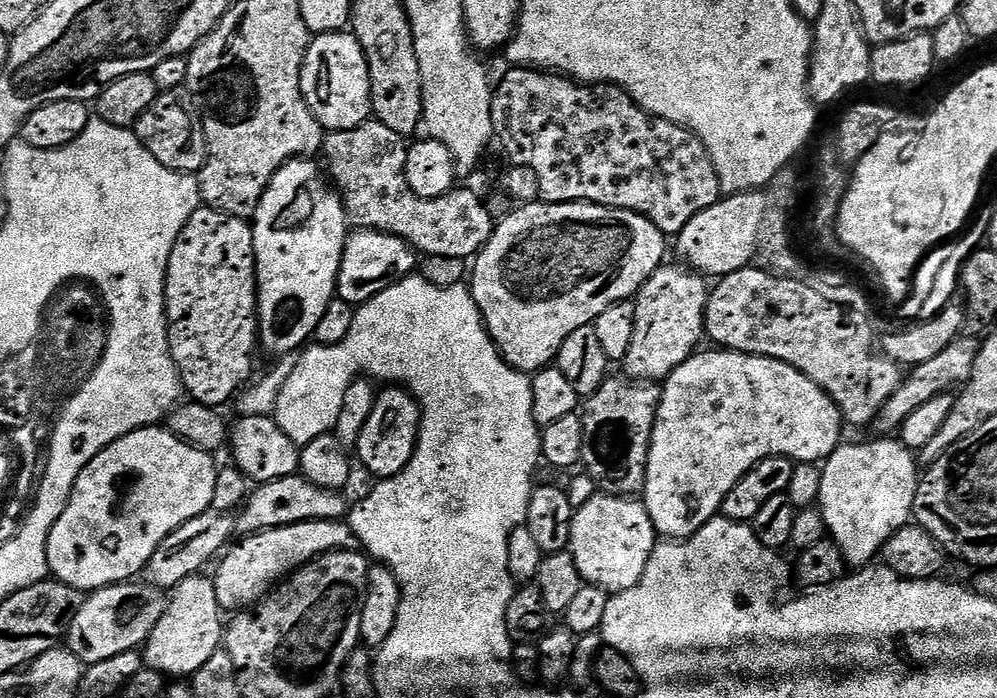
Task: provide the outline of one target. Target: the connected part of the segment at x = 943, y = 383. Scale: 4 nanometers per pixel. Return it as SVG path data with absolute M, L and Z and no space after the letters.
M964 336L957 338L950 346L946 346L946 350L942 350L942 354L938 354L938 358L930 358L930 362L922 362L915 365L911 369L912 372L907 373L906 378L901 379L900 385L894 390L894 394L880 408L880 413L874 421L874 428L877 428L882 435L888 436L899 433L900 428L906 422L906 418L910 418L910 414L914 414L914 410L918 410L918 406L923 406L925 402L930 402L930 398L935 396L943 396L951 393L951 388L959 389L961 386L967 385L968 379L972 376L974 370L974 358L978 358L978 350L981 341L975 336Z

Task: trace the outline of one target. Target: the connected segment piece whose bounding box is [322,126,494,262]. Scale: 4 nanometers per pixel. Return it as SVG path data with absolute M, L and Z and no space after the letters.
M361 126L353 132L328 132L322 145L322 157L328 163L327 179L340 197L349 225L397 236L421 257L437 256L440 262L464 262L467 256L479 254L488 245L494 227L493 213L487 203L470 189L460 187L436 200L418 198L408 190L398 171L398 152L396 156L388 141L389 133L376 126L368 127Z

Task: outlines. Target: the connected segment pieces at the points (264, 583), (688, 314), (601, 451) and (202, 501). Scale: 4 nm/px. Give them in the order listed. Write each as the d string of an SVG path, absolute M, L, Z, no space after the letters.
M307 520L304 524L291 524L286 528L271 528L269 532L250 534L241 544L235 544L223 553L219 561L220 569L214 572L216 605L229 614L243 612L259 604L269 589L316 557L326 552L351 549L354 537L345 523Z
M661 266L654 275L641 286L634 297L636 309L632 318L632 337L622 361L624 372L628 376L648 376L649 381L663 382L682 362L686 362L701 347L704 330L704 308L708 304L709 285L699 280L692 270Z
M608 380L587 397L589 400L585 404L583 401L582 464L588 467L587 475L593 485L605 496L631 497L631 492L638 488L636 468L648 463L654 409L660 402L661 389L652 382L645 385L645 388L620 388L618 381Z
M158 426L139 428L128 436L123 436L118 442L106 446L106 450L99 452L92 461L78 474L74 482L74 490L66 510L62 510L62 518L54 522L54 530L50 530L48 539L48 571L61 584L69 584L81 594L91 594L97 588L109 588L111 584L123 584L139 577L144 571L146 562L150 562L150 554L158 550L160 543L167 538L171 532L178 530L186 522L190 522L195 516L203 516L211 509L214 490L216 489L217 465L212 465L213 457L207 452L200 452L196 448L185 444L183 440L177 439L171 432L163 430Z

